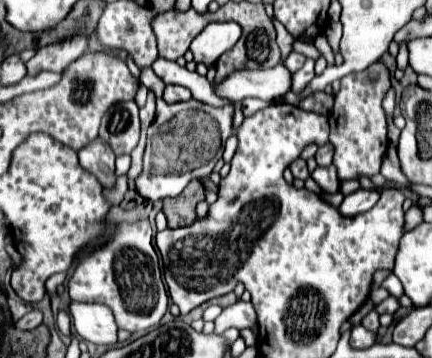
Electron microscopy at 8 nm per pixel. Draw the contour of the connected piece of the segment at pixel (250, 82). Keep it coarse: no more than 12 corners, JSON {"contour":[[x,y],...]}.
{"contour":[[284,65],[232,71],[214,93],[226,101],[274,101],[290,91]]}

